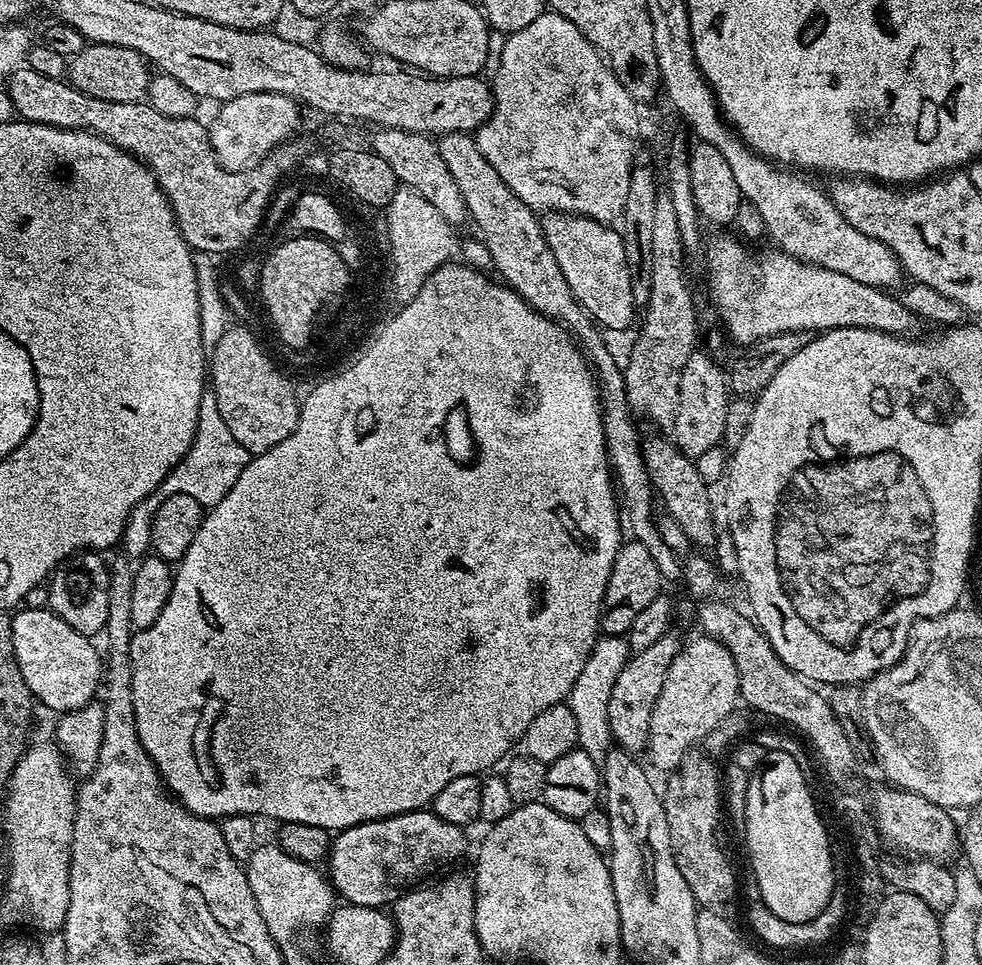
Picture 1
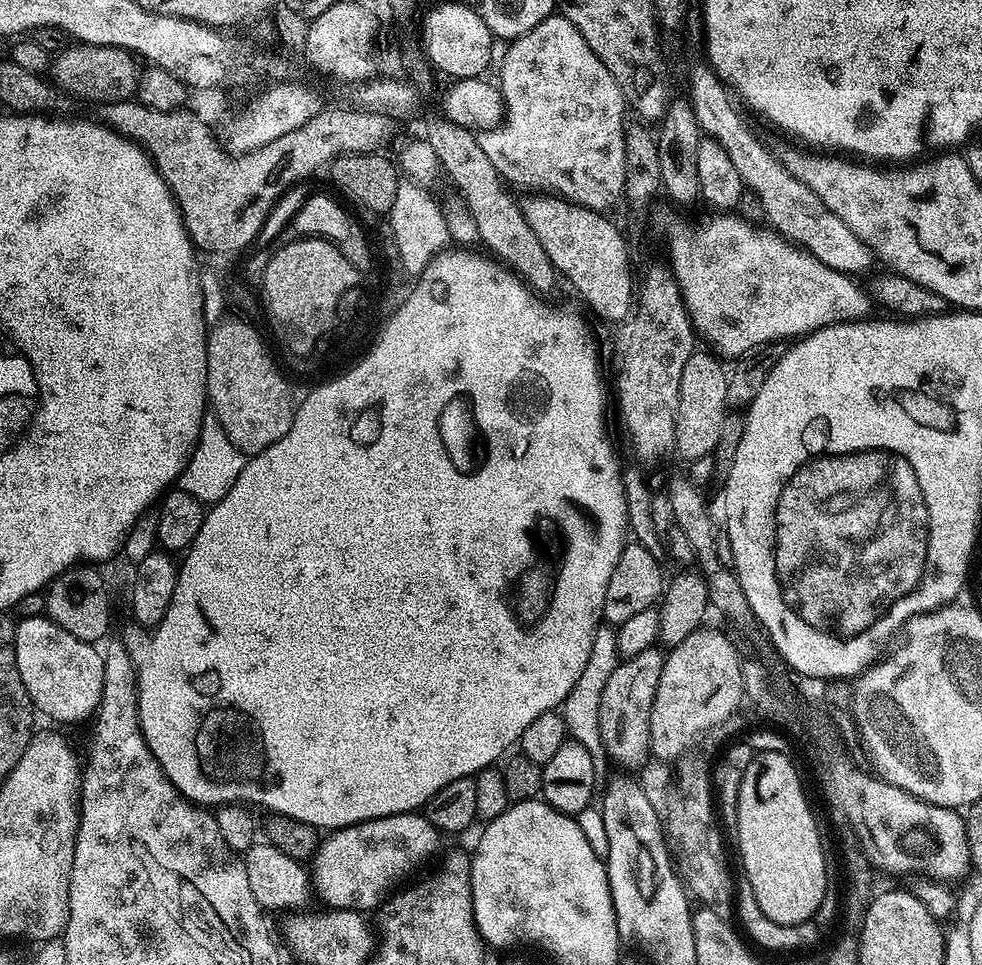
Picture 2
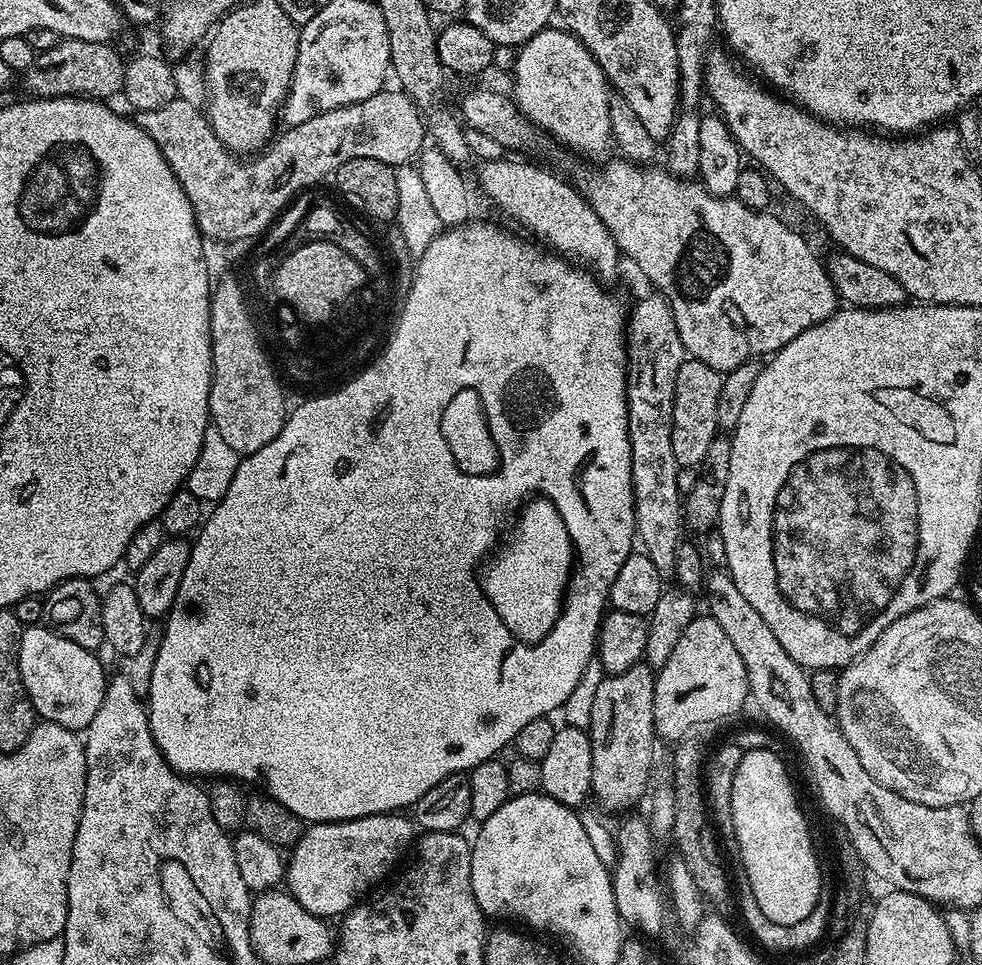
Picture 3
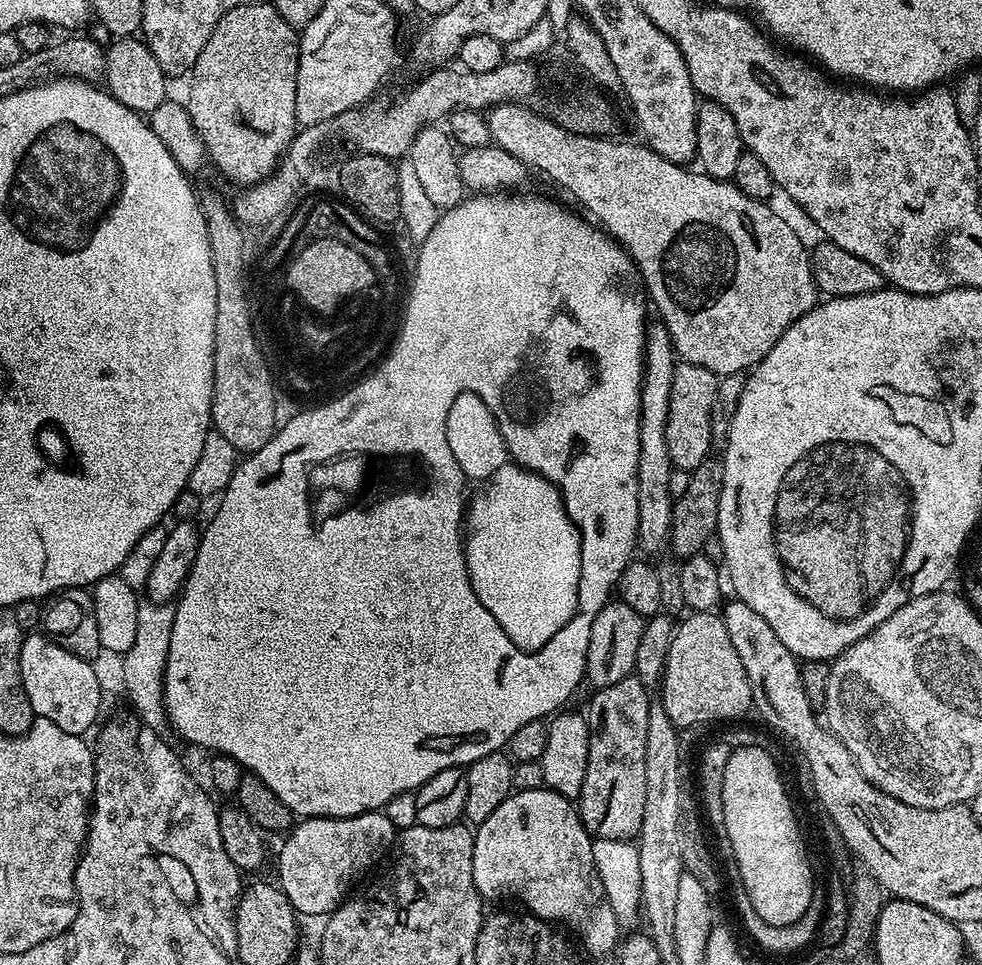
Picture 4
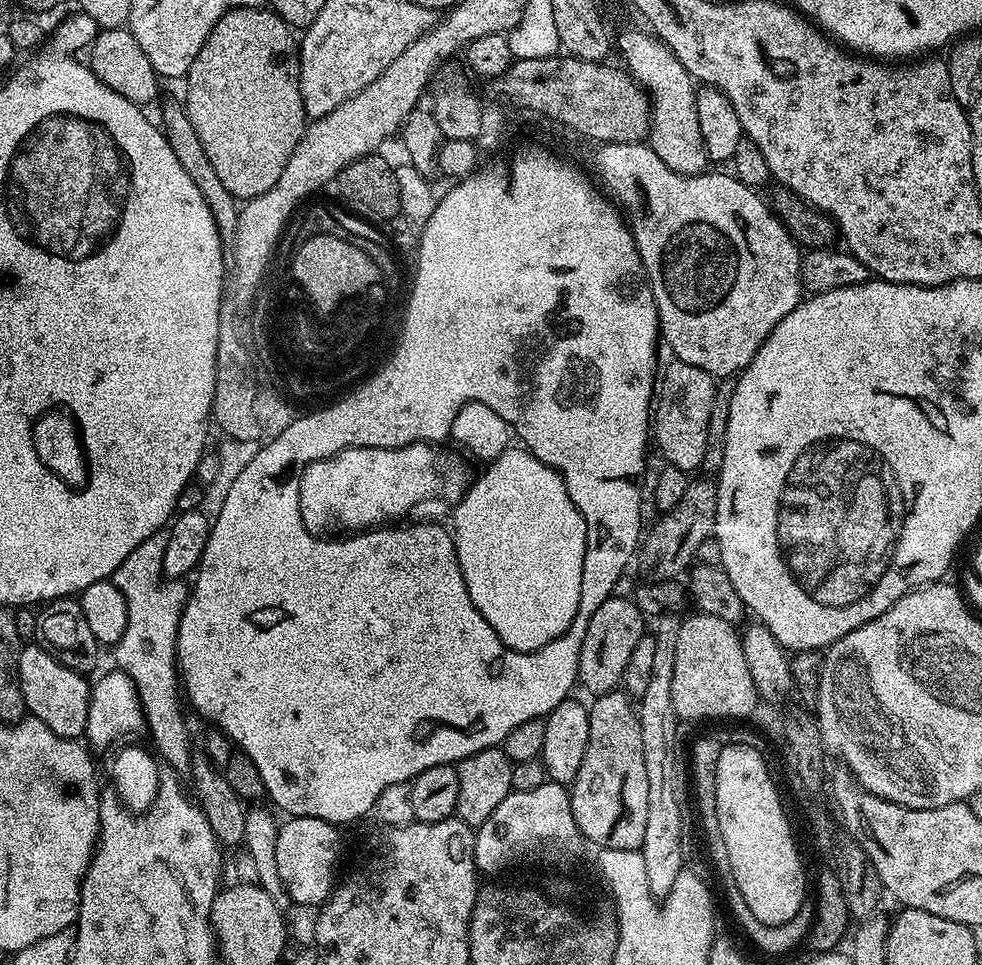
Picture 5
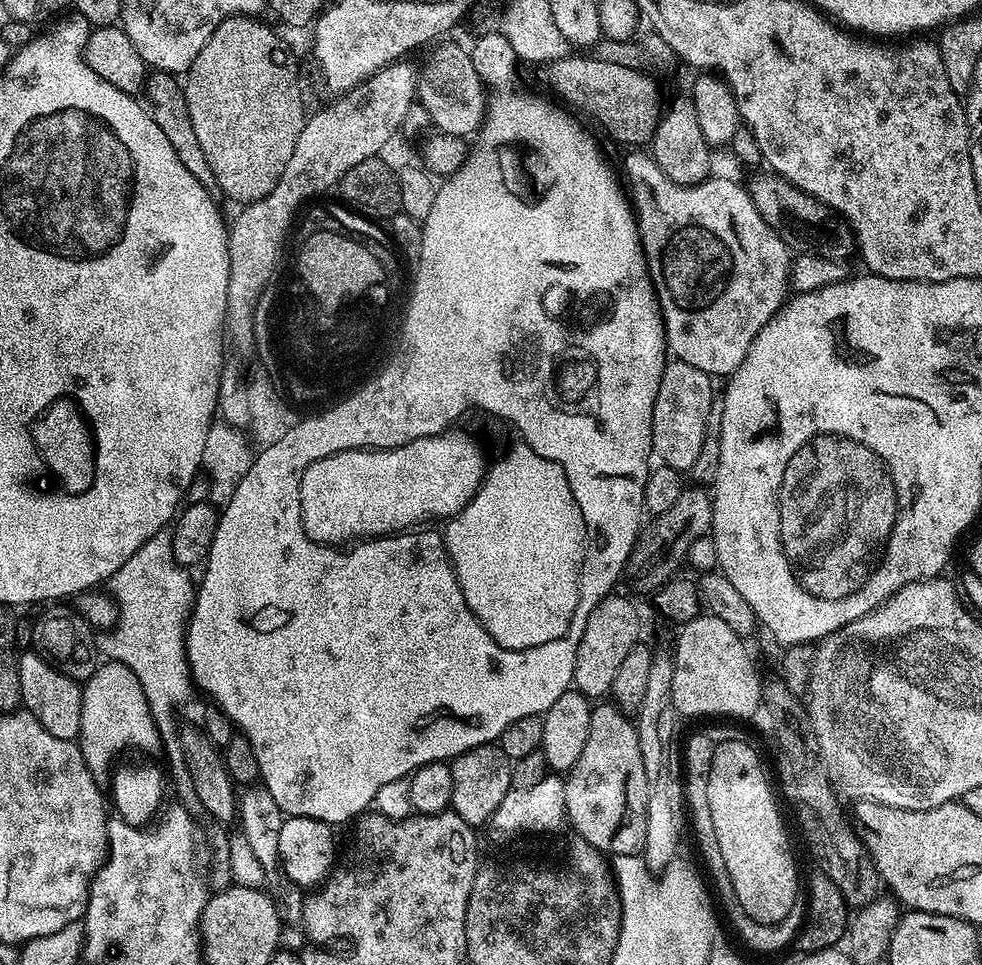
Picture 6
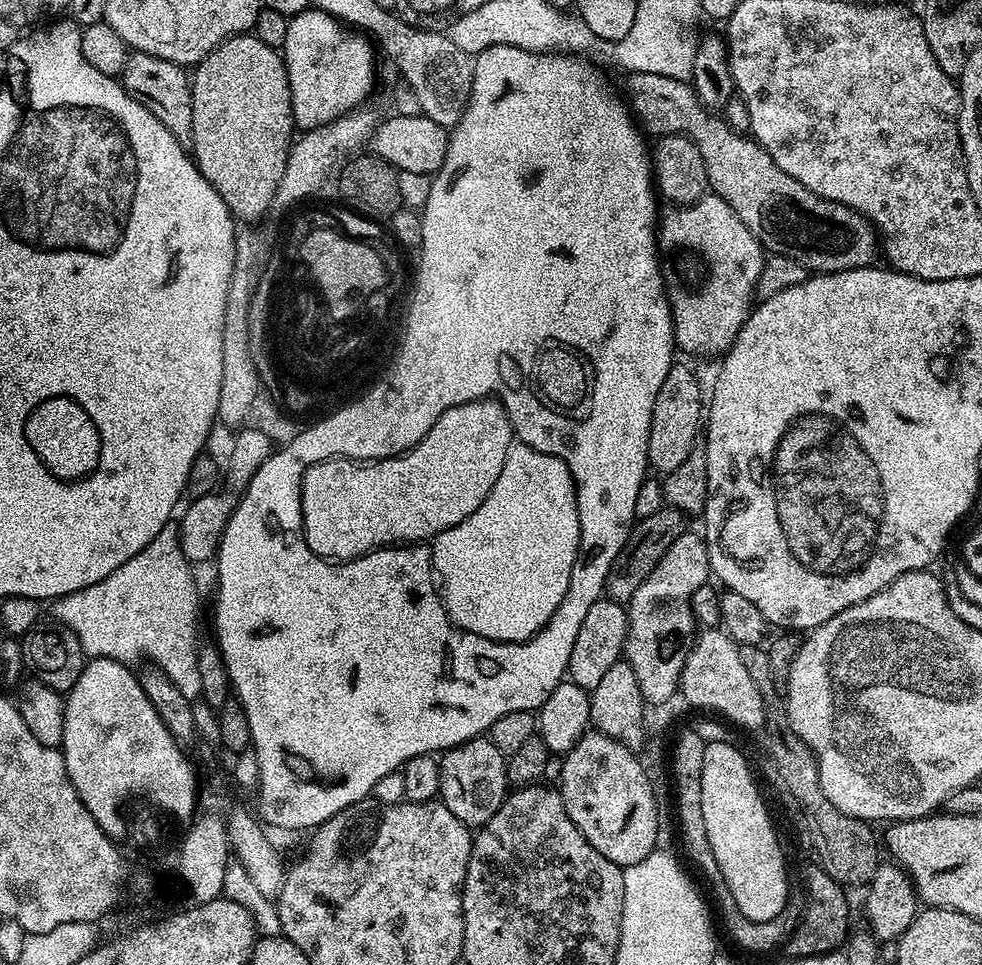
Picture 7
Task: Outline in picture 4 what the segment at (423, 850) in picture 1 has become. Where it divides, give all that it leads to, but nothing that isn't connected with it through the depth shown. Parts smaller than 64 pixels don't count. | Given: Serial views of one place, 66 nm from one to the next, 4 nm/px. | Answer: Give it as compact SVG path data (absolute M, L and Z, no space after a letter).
M387 811L363 812L357 816L310 816L301 819L283 837L284 845L280 848L280 857L276 860L276 872L280 875L278 887L286 894L292 903L292 909L301 917L327 917L344 903L346 897L353 891L352 883L398 840L398 827L387 816Z

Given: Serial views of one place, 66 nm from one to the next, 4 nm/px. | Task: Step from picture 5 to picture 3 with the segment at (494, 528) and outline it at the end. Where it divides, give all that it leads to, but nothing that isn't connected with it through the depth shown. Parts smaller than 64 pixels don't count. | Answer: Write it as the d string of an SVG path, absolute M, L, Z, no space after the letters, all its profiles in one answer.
M529 499L519 509L516 518L516 529L508 540L508 548L501 547L487 561L488 569L487 564L483 569L482 587L494 610L498 610L498 618L502 618L502 622L517 640L523 644L539 644L542 638L546 638L546 634L550 634L554 622L560 616L560 609L564 607L564 594L574 571L574 549L570 534L566 530L566 522L562 522L562 514L558 514L558 510L549 500Z

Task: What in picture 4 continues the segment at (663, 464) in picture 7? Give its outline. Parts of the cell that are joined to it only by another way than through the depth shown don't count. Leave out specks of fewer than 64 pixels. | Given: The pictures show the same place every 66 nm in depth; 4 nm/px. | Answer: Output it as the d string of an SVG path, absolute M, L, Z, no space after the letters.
M677 363L674 370L674 380L670 382L670 410L666 422L666 450L670 450L670 458L677 469L691 470L697 468L709 459L710 450L713 451L712 431L710 430L710 410L714 410L714 394L716 393L717 376L702 366Z

